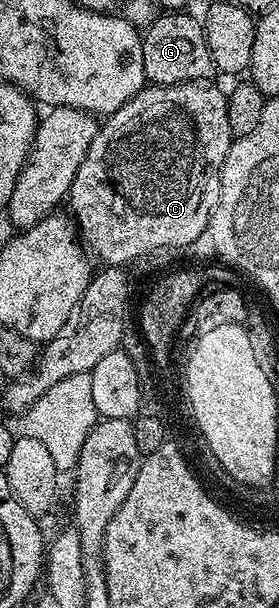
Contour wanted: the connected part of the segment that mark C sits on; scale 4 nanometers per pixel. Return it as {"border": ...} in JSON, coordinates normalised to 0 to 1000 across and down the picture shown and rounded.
{"border":[[[695,132],[688,135],[634,137],[624,141],[573,141],[534,138],[509,145],[502,153],[470,160],[412,189],[391,191],[355,207],[330,238],[315,238],[315,252],[301,265],[287,265],[287,278],[272,278],[272,298],[258,298],[244,322],[247,352],[258,355],[290,393],[312,408],[330,414],[333,424],[355,426],[380,439],[448,441],[448,433],[495,426],[505,419],[538,419],[577,406],[681,406],[710,391],[742,385],[753,359],[789,331],[789,311],[796,309],[796,280],[803,278],[803,258],[817,252],[832,224],[817,206],[817,179],[810,178],[806,148],[760,143],[742,132]]]}

